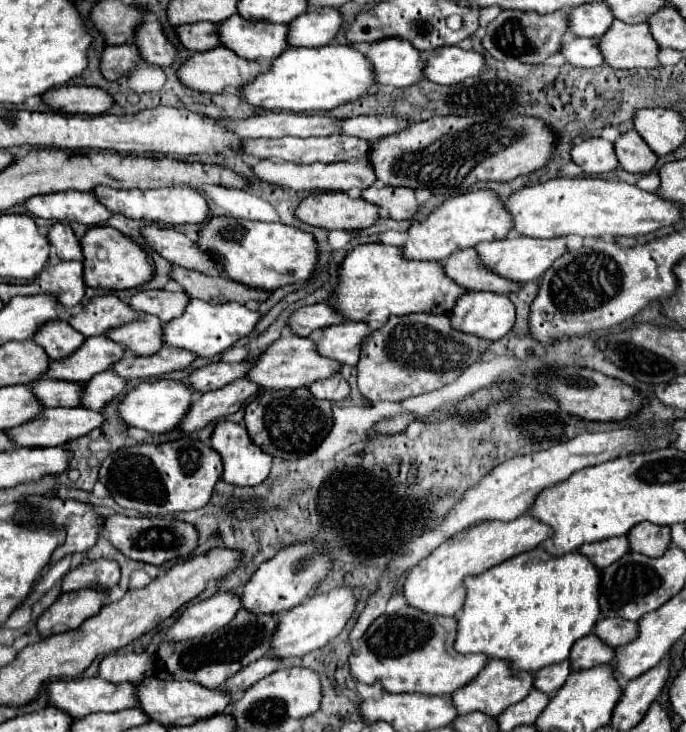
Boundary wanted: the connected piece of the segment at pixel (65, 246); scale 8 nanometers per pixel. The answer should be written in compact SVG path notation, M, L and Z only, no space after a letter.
M56 222L48 230L46 238L56 248L56 254L58 254L60 260L78 260L78 262L84 260L82 250L80 250L80 242L78 242L78 238L74 236L74 232L68 224Z

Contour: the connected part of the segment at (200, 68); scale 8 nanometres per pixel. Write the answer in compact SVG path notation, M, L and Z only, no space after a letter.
M218 46L214 50L208 50L208 52L198 52L198 54L192 54L186 64L182 64L180 72L178 72L178 78L182 80L184 86L192 88L192 90L198 90L198 92L222 92L224 88L240 88L240 86L246 86L248 82L252 82L258 74L266 72L268 70L268 62L250 62L250 60L244 60L240 58L238 54L234 54L230 48L226 46Z

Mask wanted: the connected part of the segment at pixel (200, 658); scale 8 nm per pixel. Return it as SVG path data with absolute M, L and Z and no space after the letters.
M240 608L234 616L234 620L224 626L222 630L194 640L174 642L174 654L172 654L172 676L176 680L192 680L200 682L208 688L220 688L224 682L234 676L244 666L256 662L258 658L266 656L270 652L272 636L278 628L278 620L272 614L254 614L246 608Z

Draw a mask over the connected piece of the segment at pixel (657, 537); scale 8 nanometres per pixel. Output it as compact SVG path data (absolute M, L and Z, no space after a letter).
M640 522L628 532L630 550L648 554L648 556L662 556L670 546L670 528L658 526L652 522Z

